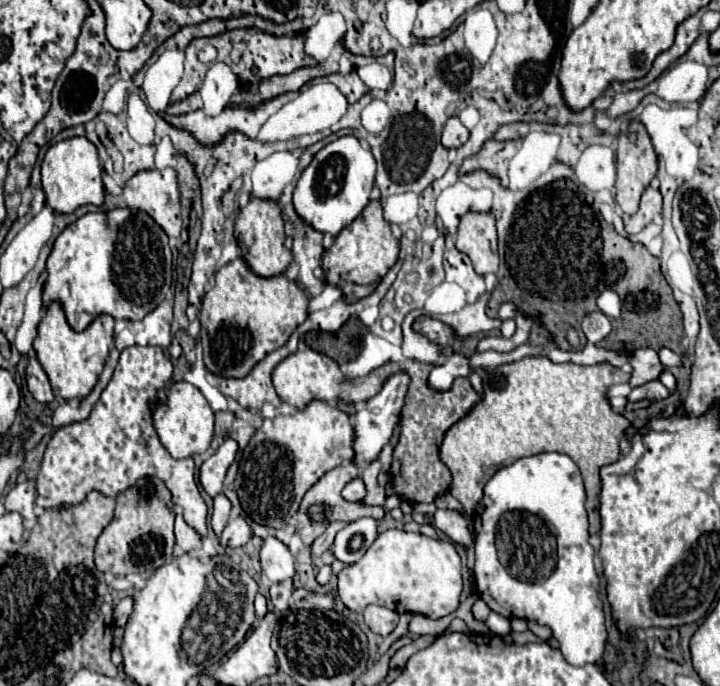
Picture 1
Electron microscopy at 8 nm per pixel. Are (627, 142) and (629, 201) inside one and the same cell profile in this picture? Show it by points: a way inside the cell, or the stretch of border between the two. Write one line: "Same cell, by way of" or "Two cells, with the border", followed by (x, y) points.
Same cell, by way of (628, 200)

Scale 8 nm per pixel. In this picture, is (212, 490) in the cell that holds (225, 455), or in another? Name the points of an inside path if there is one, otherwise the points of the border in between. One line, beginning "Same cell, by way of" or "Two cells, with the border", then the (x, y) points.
Same cell, by way of (221, 473)

